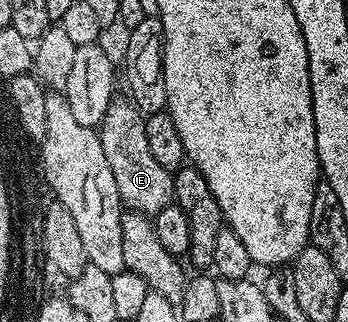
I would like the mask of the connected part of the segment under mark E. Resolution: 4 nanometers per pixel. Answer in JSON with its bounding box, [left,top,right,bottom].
[98,99,173,218]

